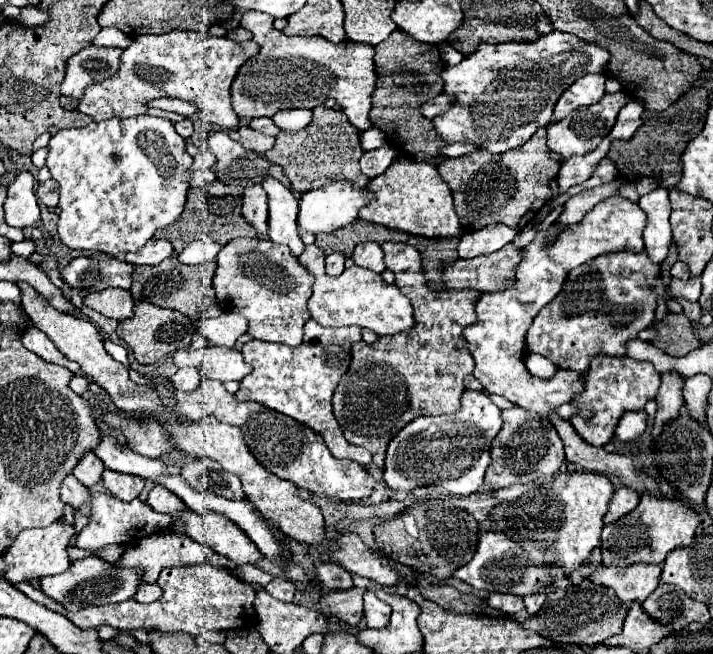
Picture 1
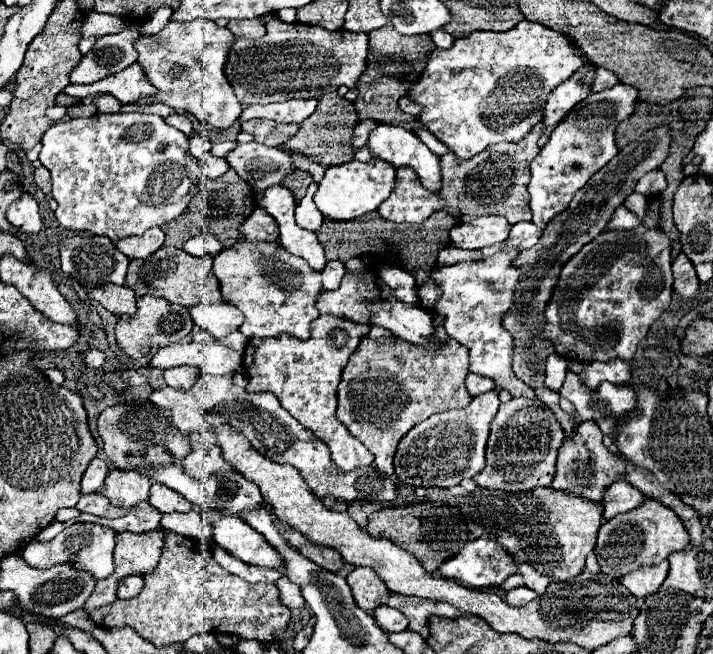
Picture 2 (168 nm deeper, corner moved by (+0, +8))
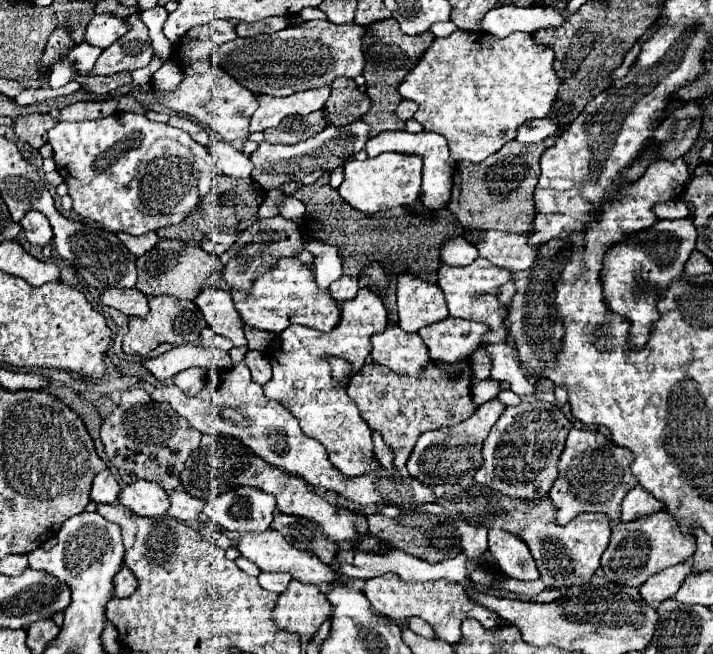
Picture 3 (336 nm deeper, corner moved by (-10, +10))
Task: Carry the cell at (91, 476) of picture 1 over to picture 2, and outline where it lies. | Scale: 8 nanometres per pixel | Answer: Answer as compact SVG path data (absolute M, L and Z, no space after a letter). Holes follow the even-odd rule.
M94 458L88 464L88 468L86 468L84 476L82 476L82 492L84 494L98 492L102 488L102 484L104 484L106 474L108 474L108 464L104 460L100 460L100 458Z

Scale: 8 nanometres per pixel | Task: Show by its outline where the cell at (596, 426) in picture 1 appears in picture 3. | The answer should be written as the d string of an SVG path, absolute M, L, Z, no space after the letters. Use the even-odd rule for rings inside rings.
M572 428L558 462L558 478L548 492L548 498L556 508L556 522L566 526L582 512L600 512L606 514L610 522L620 522L622 498L638 484L630 472L632 460L630 450L618 448L600 432Z

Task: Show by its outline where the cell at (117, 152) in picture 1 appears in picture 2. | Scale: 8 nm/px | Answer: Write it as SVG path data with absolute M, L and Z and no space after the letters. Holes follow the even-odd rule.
M118 112L118 114L94 114L90 118L70 118L70 120L62 120L56 122L54 126L50 126L44 134L42 134L42 152L40 152L40 162L50 170L52 174L52 198L58 202L56 208L56 220L62 228L66 230L78 230L78 232L92 232L92 234L102 234L108 236L112 242L120 240L120 238L128 238L128 236L142 236L146 230L162 226L174 218L178 218L186 206L190 204L192 196L198 192L198 182L202 178L200 168L198 168L198 160L194 158L194 154L190 152L190 144L188 144L188 136L176 128L172 128L170 124L164 122L164 118L154 116L154 114L140 114L140 112Z

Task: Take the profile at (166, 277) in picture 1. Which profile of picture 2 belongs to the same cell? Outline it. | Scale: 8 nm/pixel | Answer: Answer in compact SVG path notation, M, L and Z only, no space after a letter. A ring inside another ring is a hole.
M162 246L158 252L144 260L132 260L128 274L126 274L126 286L136 292L136 296L152 294L160 296L172 304L182 304L182 306L194 306L200 302L220 302L220 286L218 280L212 272L212 258L196 258L186 254L180 248L174 246Z

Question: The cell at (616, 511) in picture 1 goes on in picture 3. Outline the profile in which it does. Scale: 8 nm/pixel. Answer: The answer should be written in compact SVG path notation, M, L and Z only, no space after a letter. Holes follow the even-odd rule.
M640 484L630 490L622 502L622 522L636 520L640 516L650 516L654 512L660 512L664 508L662 502L658 502L652 494L648 494Z

